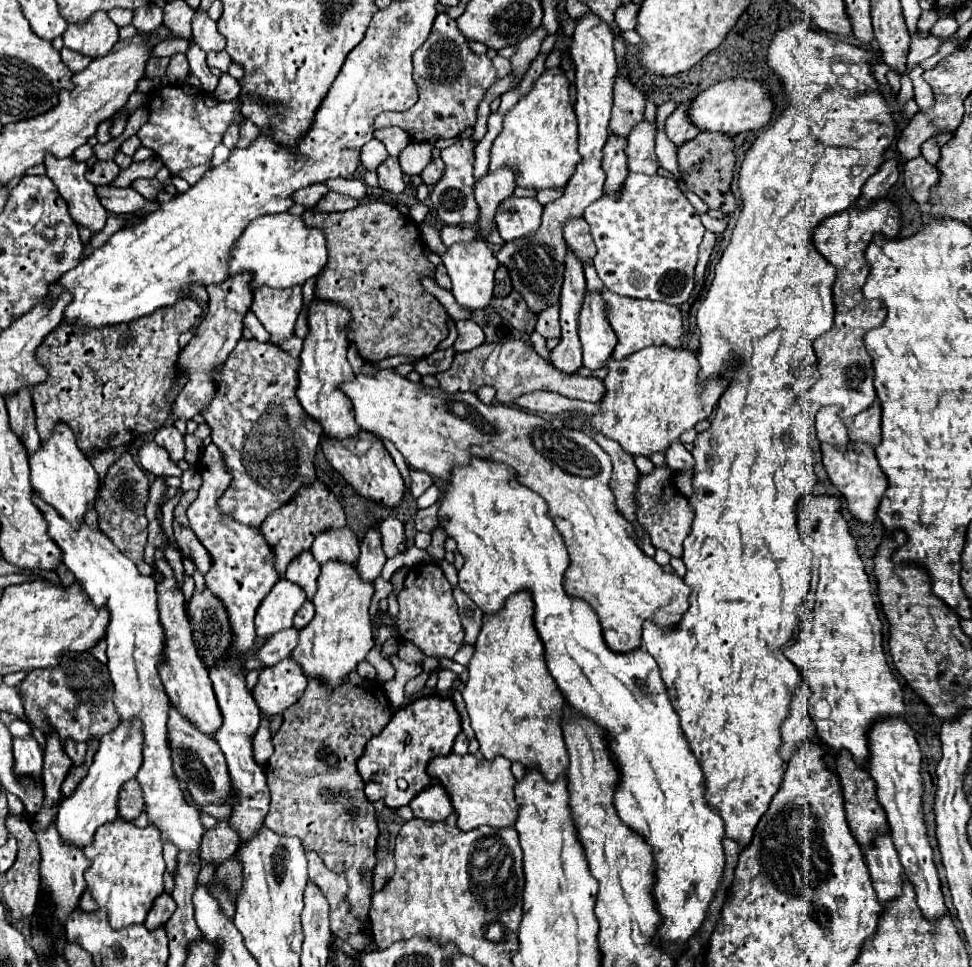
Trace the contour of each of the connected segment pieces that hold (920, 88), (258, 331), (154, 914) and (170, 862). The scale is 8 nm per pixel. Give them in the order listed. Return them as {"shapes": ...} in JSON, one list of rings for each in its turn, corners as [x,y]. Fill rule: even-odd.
{"shapes":[[[[916,65],[908,75],[910,75],[910,79],[912,79],[912,83],[914,83],[914,93],[916,93],[916,101],[918,101],[918,105],[920,105],[920,109],[928,109],[928,107],[932,107],[934,103],[934,95],[932,95],[932,89],[930,89],[930,85],[924,81],[924,77],[922,77],[922,73],[924,73],[924,69],[920,67],[920,65]]],[[[250,311],[248,315],[246,315],[246,319],[244,319],[244,327],[248,327],[250,331],[252,331],[252,335],[260,341],[260,343],[268,343],[270,341],[270,333],[266,333],[264,331],[264,325],[256,319],[256,315]]],[[[160,895],[160,897],[156,899],[156,903],[152,905],[146,921],[144,921],[146,929],[158,929],[158,925],[164,925],[164,923],[172,917],[174,909],[176,909],[174,899],[172,899],[170,895]]],[[[164,839],[164,859],[166,859],[168,871],[174,871],[174,867],[176,867],[176,863],[174,863],[176,855],[178,855],[178,847],[174,843],[170,843],[170,841]]]]}

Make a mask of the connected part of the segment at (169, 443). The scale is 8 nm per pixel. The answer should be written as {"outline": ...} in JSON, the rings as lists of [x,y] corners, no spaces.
{"outline":[[[164,425],[162,429],[158,429],[154,435],[154,441],[170,453],[170,459],[174,463],[184,459],[184,449],[186,449],[184,447],[184,435],[174,425]]]}

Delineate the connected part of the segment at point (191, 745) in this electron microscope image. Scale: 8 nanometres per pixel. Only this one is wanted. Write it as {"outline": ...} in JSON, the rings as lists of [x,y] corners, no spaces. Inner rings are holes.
{"outline":[[[170,707],[170,719],[166,727],[168,727],[168,741],[170,741],[170,751],[172,751],[170,757],[174,761],[176,777],[188,785],[192,799],[200,805],[202,811],[206,811],[218,821],[230,817],[232,813],[230,807],[224,807],[224,801],[230,797],[230,775],[228,775],[226,759],[218,743],[214,741],[214,737],[206,737],[204,733],[200,733],[174,707]]]}

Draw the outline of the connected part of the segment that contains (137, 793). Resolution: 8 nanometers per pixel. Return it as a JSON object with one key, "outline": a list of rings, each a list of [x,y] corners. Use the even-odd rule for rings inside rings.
{"outline":[[[136,779],[128,781],[122,785],[120,795],[118,795],[118,813],[122,819],[132,821],[136,817],[140,817],[140,813],[144,811],[144,797],[142,797],[142,789],[138,785]]]}

